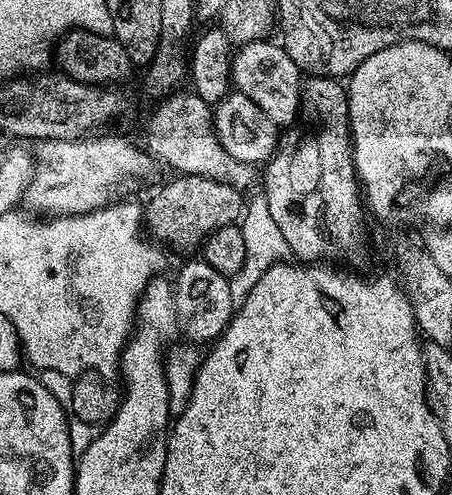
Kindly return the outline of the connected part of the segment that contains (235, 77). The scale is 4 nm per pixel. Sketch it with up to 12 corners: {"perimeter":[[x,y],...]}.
{"perimeter":[[251,42],[232,55],[232,85],[288,128],[302,71],[283,45]]}

